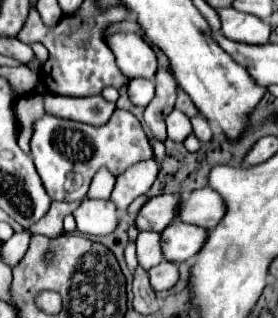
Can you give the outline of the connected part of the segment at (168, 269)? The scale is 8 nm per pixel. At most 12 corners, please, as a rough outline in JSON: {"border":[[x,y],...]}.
{"border":[[168,260],[150,268],[156,292],[170,290],[178,280],[178,268]]}

